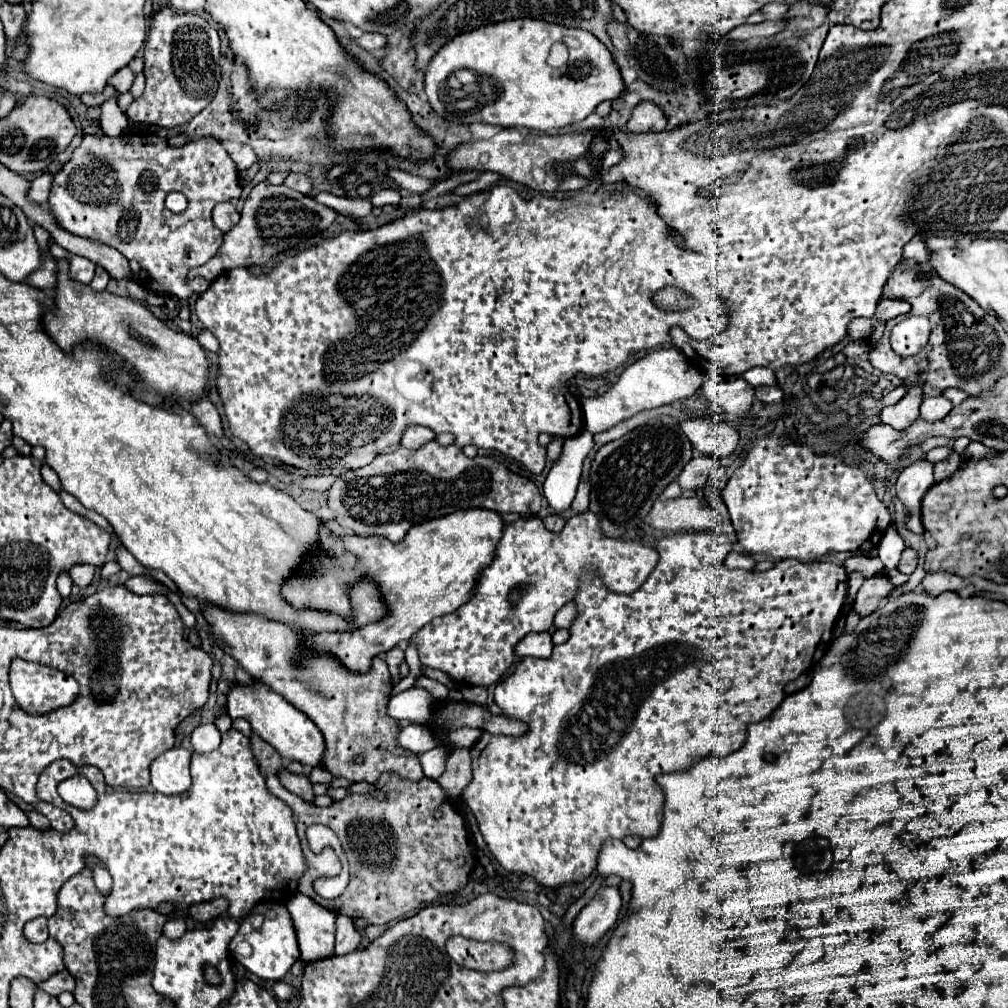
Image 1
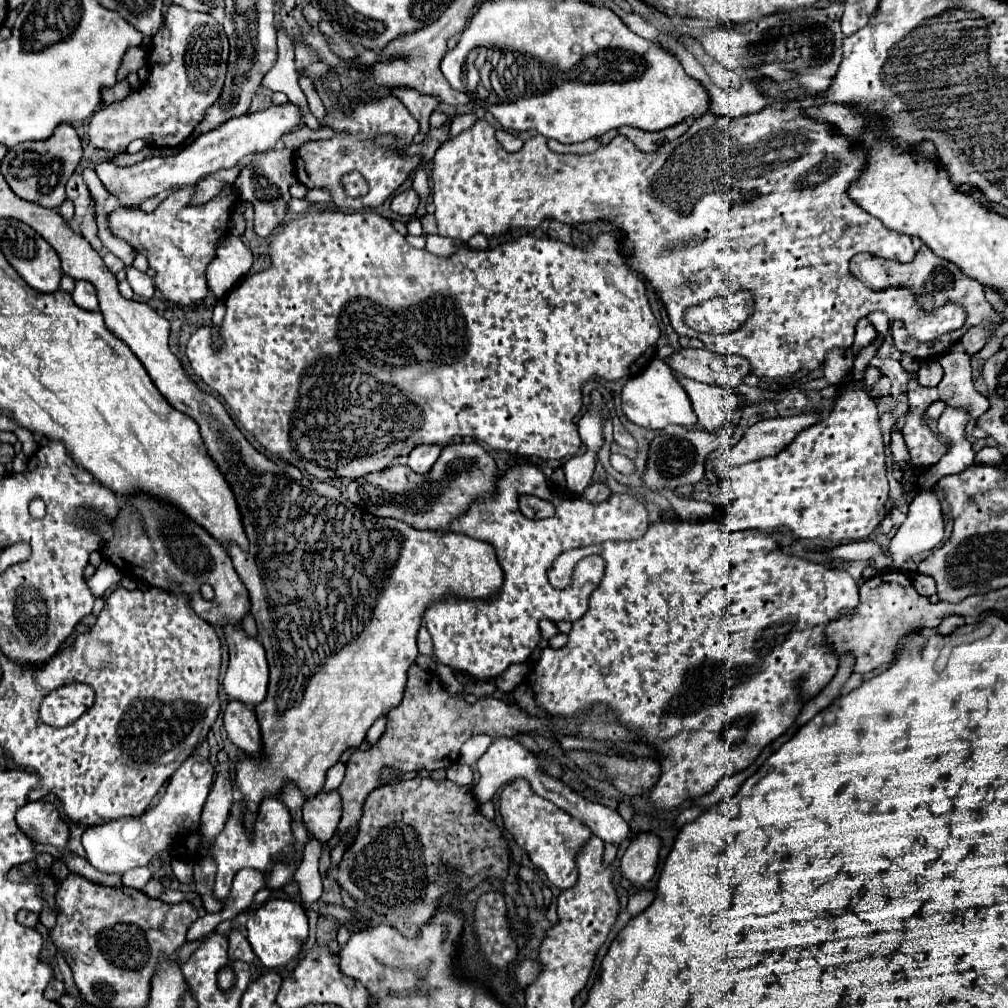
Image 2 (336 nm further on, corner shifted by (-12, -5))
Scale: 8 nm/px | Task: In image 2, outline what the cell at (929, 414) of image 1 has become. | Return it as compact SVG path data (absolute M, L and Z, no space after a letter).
M955 344L949 348L947 354L939 358L945 376L937 384L939 398L953 408L965 408L967 414L975 420L979 418L989 402L985 396L981 396L971 382L971 366L969 366L969 354L963 350L963 346Z

